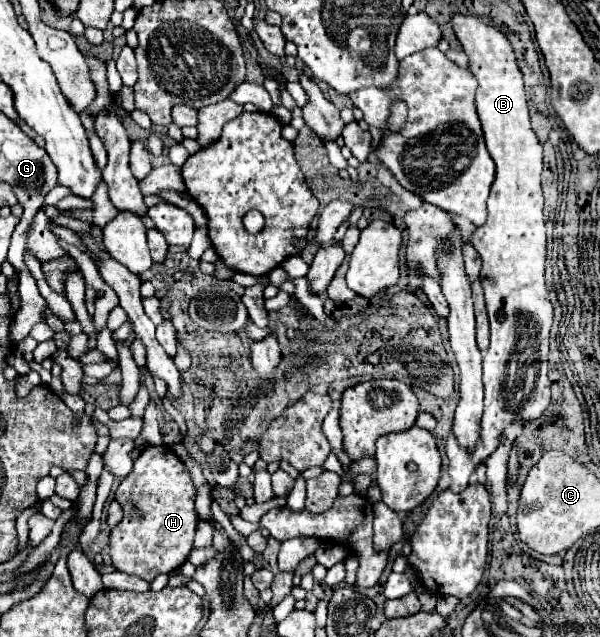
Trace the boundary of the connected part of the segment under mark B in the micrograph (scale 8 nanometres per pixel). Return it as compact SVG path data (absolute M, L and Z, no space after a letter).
M453 16L453 30L469 56L469 70L479 82L477 114L483 124L487 150L495 160L497 174L487 200L487 220L479 226L469 242L483 260L481 286L491 322L491 344L483 354L485 412L481 418L479 442L473 452L461 448L455 434L449 432L445 452L449 458L449 474L453 478L451 492L461 492L469 484L475 468L497 450L503 432L519 416L523 424L545 414L551 404L551 382L547 378L549 330L553 324L553 304L545 282L547 236L543 220L541 168L543 150L529 124L523 76L517 66L513 48L503 32L483 24L475 16Z

